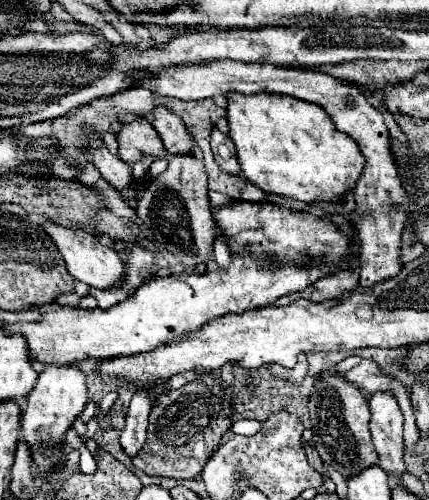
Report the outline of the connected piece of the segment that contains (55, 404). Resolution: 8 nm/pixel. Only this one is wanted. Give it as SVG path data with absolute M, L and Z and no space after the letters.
M43 364L43 372L37 378L35 388L27 396L27 408L23 412L23 438L31 446L33 464L41 472L47 472L61 464L63 458L63 442L65 432L73 424L73 420L83 412L87 404L87 382L85 374L73 364Z

